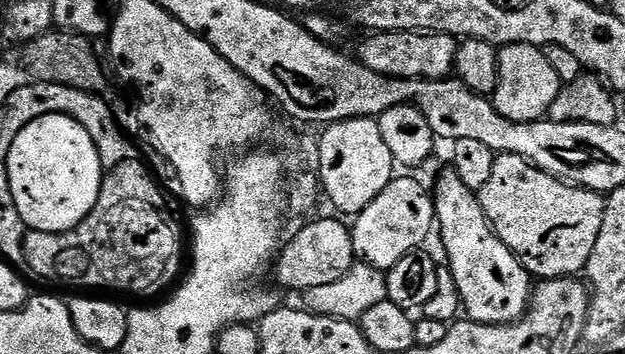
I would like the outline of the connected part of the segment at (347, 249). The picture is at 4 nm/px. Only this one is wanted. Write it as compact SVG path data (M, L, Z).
M310 219L305 222L310 222L310 224L303 225L294 234L293 241L285 249L283 249L284 247L280 249L275 260L275 269L277 268L277 280L283 287L290 288L297 294L304 294L312 287L338 282L352 270L357 260L357 251L353 245L353 233L348 223L342 219L336 219Z

